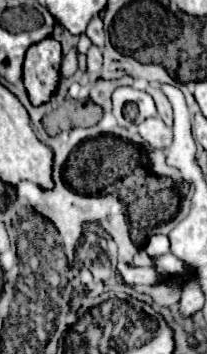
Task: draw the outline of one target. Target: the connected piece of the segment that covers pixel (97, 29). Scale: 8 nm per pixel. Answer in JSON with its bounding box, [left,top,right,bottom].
[85,17,105,49]

